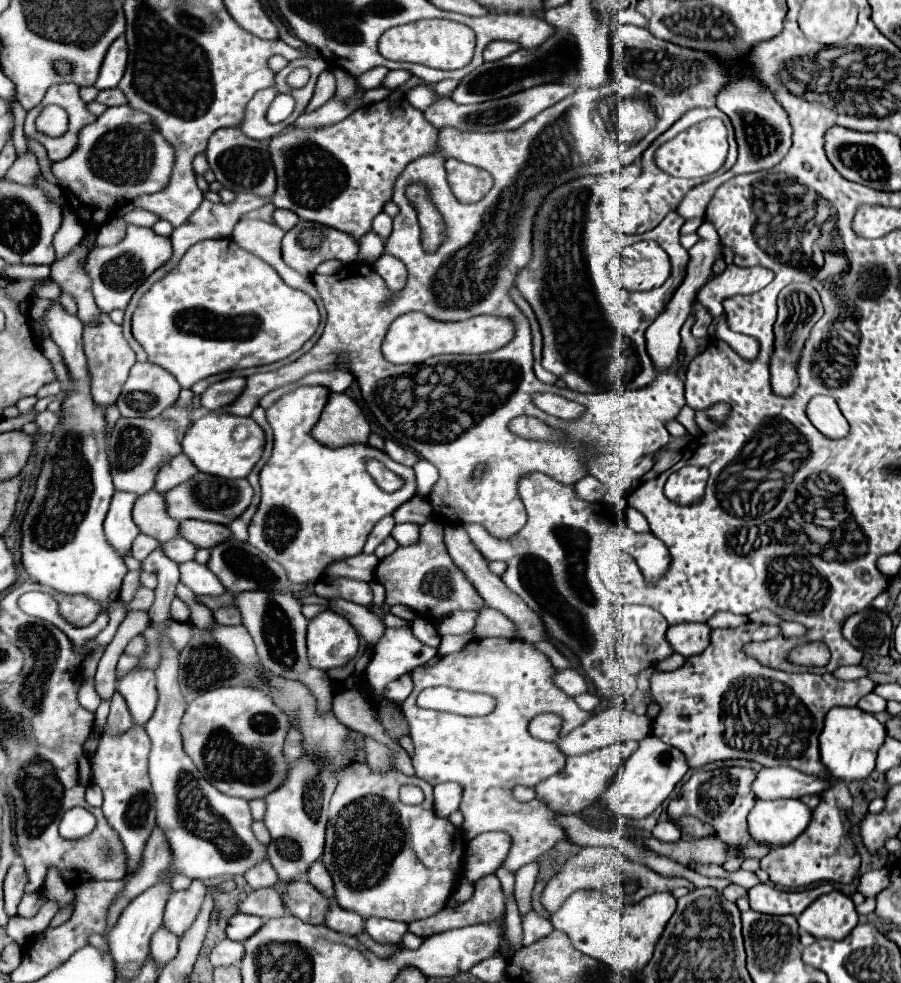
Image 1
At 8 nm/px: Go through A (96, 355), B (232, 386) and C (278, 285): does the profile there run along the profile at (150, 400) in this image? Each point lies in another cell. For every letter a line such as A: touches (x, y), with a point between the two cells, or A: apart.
A: touches (124, 382)
B: apart
C: touches (166, 371)

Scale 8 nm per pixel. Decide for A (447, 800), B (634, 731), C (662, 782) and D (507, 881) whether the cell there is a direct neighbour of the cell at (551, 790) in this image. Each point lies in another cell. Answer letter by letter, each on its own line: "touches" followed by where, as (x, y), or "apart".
A: apart
B: touches (582, 753)
C: touches (618, 771)
D: apart

